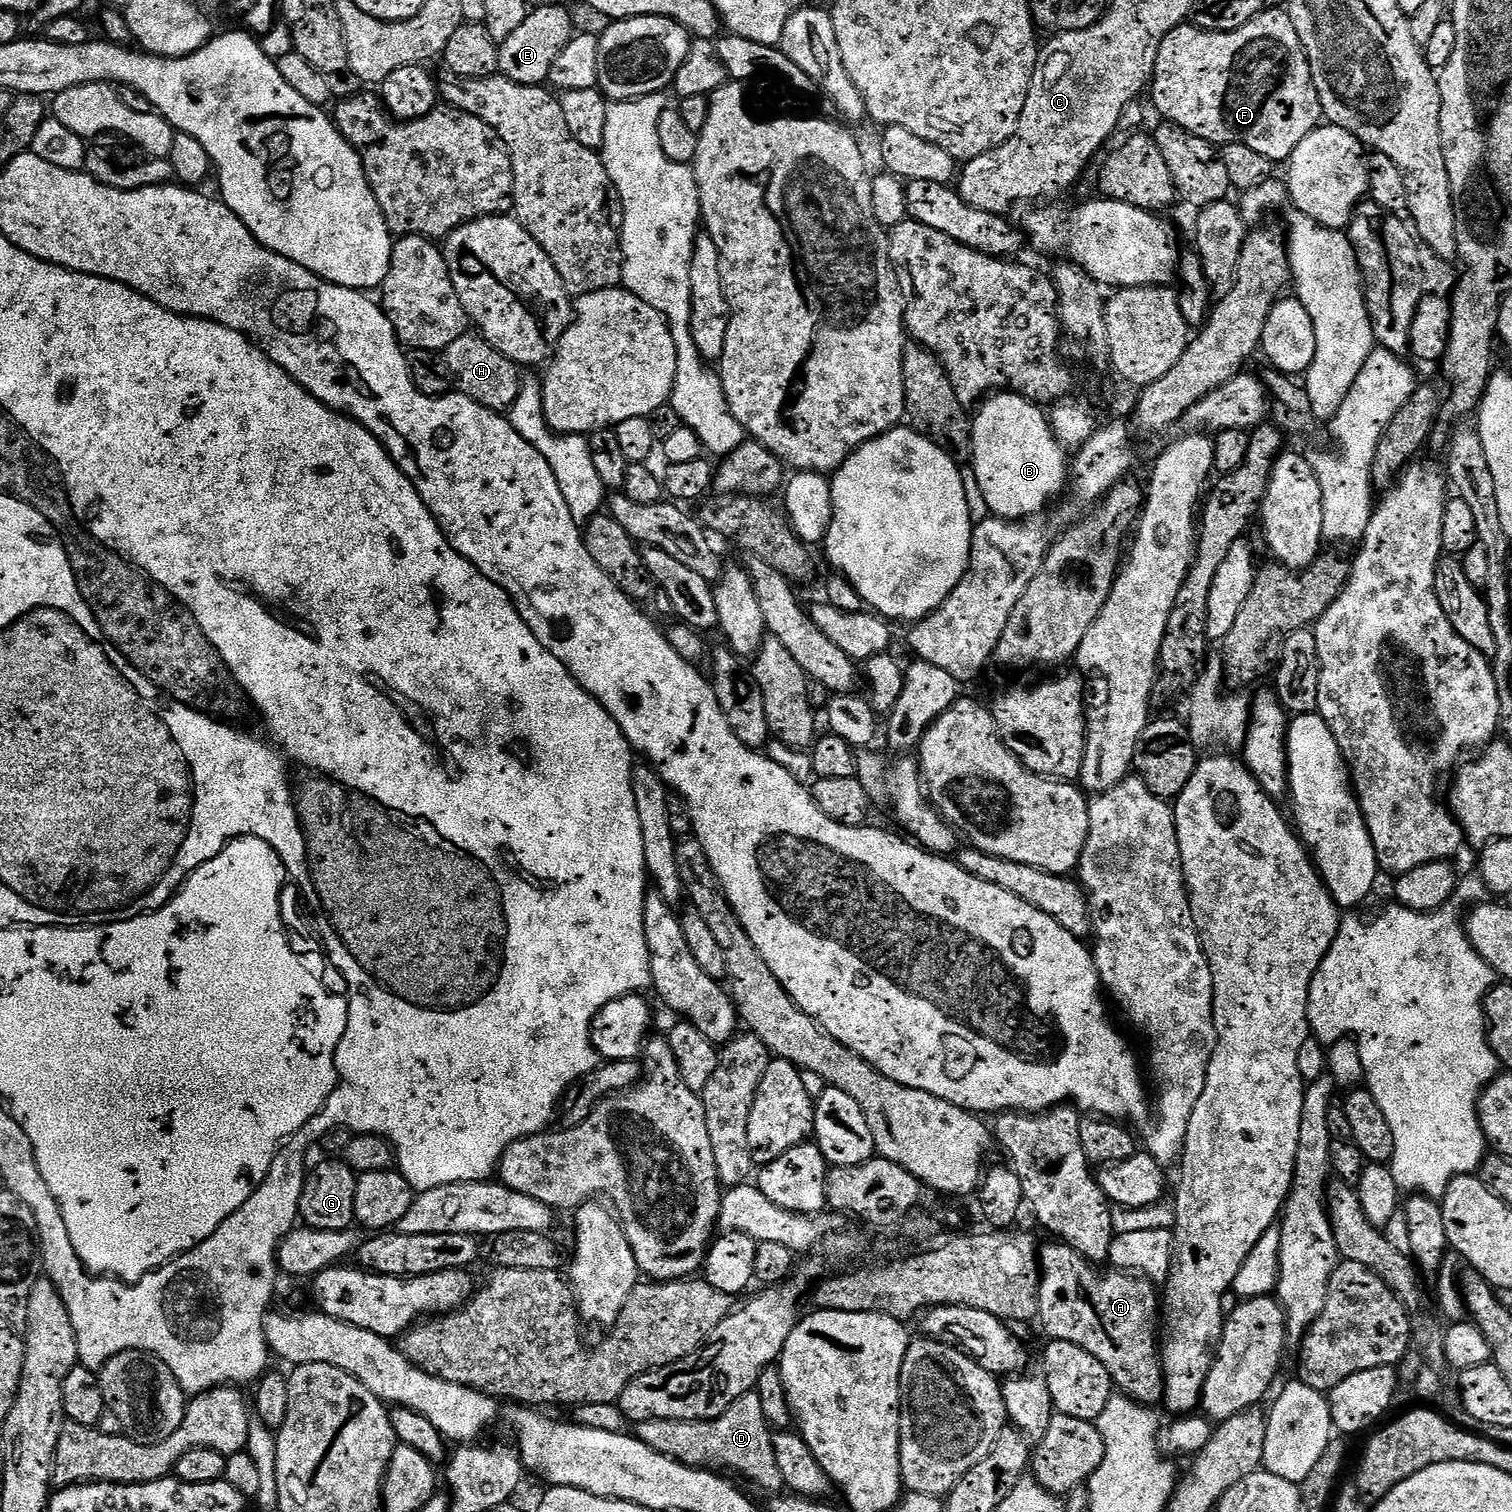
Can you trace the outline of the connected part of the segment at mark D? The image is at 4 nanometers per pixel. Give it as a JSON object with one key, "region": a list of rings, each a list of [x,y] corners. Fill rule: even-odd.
{"region":[[[756,1391],[747,1392],[738,1402],[734,1402],[717,1420],[651,1420],[636,1424],[636,1439],[654,1450],[675,1460],[681,1460],[691,1468],[725,1470],[729,1468],[748,1480],[753,1480],[764,1492],[780,1494],[785,1491],[782,1469],[774,1459],[774,1432],[768,1419],[762,1414],[762,1398]]]}

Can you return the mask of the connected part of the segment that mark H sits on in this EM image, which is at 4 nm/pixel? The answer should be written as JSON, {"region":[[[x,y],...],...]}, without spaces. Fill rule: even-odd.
{"region":[[[465,334],[454,338],[454,342],[450,342],[442,355],[446,358],[446,366],[450,366],[452,383],[459,395],[469,396],[474,402],[501,414],[512,409],[520,393],[521,365],[506,358],[506,354],[494,350],[494,346],[490,346],[490,342],[479,334]]]}

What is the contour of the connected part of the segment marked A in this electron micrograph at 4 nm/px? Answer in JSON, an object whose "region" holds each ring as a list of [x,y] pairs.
{"region":[[[1059,1242],[1048,1243],[1052,1244],[1043,1245],[1043,1247],[1040,1248],[1040,1297],[1038,1298],[1038,1310],[1040,1311],[1038,1324],[1044,1327],[1045,1337],[1047,1337],[1048,1340],[1074,1342],[1074,1346],[1082,1346],[1082,1350],[1086,1350],[1086,1354],[1094,1354],[1094,1358],[1098,1358],[1098,1362],[1102,1362],[1102,1366],[1106,1366],[1113,1385],[1115,1385],[1123,1395],[1145,1406],[1159,1405],[1164,1398],[1164,1370],[1160,1363],[1160,1349],[1158,1347],[1158,1317],[1162,1312],[1162,1300],[1158,1295],[1157,1285],[1147,1278],[1141,1278],[1136,1274],[1129,1274],[1124,1270],[1100,1272],[1104,1270],[1089,1264],[1087,1260],[1083,1260],[1069,1244],[1061,1244]]]}

